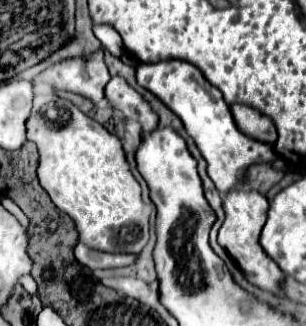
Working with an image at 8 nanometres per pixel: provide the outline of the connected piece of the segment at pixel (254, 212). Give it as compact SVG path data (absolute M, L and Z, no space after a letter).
M232 190L226 200L224 200L224 210L226 210L226 220L218 232L218 244L224 246L224 250L236 260L240 270L244 272L246 280L266 292L280 294L282 292L282 282L284 282L284 272L278 268L278 264L264 252L260 246L258 238L266 222L266 212L268 212L268 200L260 192L242 192L242 190Z

